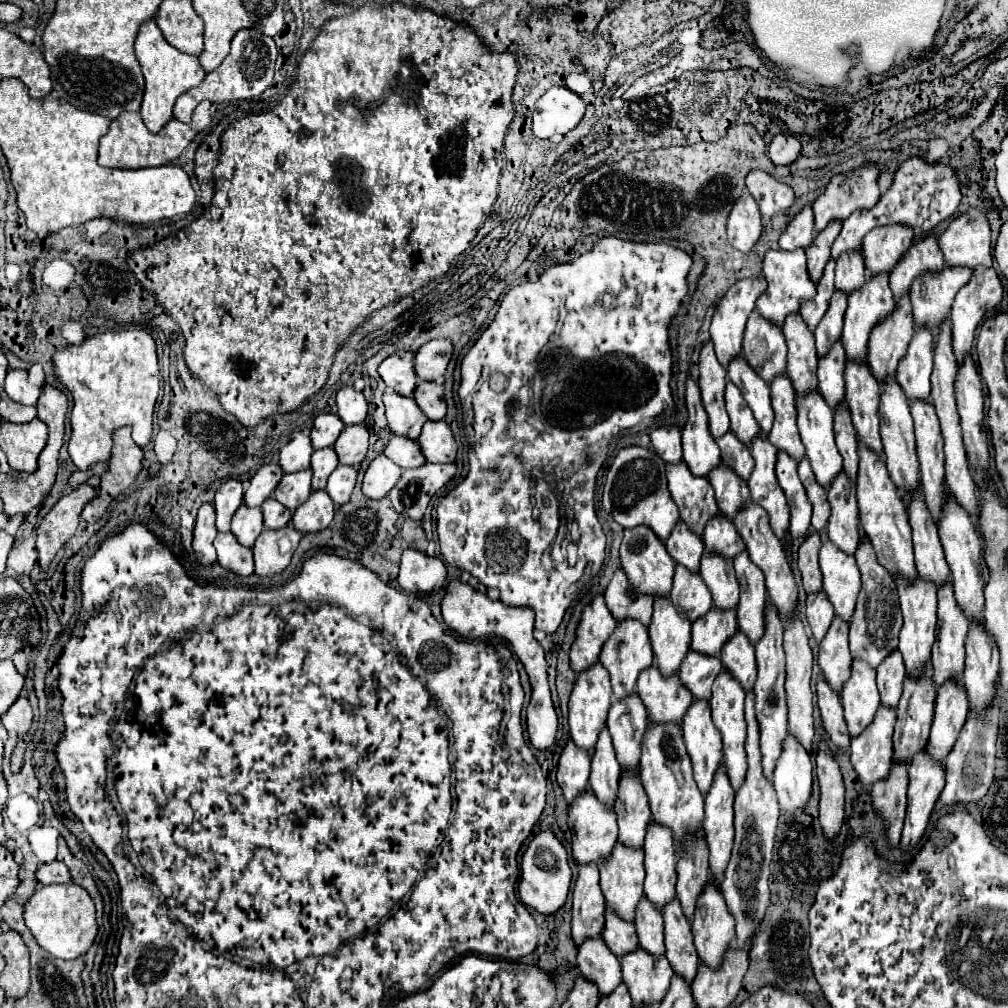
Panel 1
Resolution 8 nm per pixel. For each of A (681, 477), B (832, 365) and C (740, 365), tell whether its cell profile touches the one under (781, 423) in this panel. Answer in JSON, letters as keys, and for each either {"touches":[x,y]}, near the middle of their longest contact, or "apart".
{"A":"apart","B":"apart","C":{"touches":[771,406]}}

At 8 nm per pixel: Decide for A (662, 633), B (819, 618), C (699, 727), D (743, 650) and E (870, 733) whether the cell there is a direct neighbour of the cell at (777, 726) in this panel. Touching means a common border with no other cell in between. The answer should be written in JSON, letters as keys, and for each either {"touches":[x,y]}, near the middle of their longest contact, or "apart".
{"A":"apart","B":"apart","C":"apart","D":{"touches":[756,666]},"E":"apart"}

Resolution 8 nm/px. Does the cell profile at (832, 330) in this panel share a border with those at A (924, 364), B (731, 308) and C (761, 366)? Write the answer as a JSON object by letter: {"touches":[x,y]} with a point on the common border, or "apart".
{"A":"apart","B":"apart","C":"apart"}

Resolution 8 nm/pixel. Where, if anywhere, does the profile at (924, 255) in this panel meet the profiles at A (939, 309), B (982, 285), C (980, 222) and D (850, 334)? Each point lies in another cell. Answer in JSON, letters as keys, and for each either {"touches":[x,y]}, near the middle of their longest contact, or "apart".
{"A":{"touches":[922,273]},"B":"apart","C":{"touches":[941,249]},"D":{"touches":[891,289]}}

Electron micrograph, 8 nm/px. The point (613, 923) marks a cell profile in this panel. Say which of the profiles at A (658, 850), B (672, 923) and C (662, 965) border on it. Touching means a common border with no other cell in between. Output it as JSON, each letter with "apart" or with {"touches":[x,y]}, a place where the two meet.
{"A":"apart","B":"apart","C":{"touches":[630,951]}}

